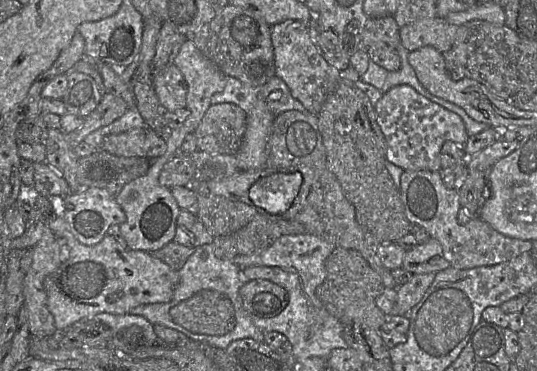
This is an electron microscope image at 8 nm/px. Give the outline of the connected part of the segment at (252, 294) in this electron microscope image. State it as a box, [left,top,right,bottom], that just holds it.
[240,279,288,318]

